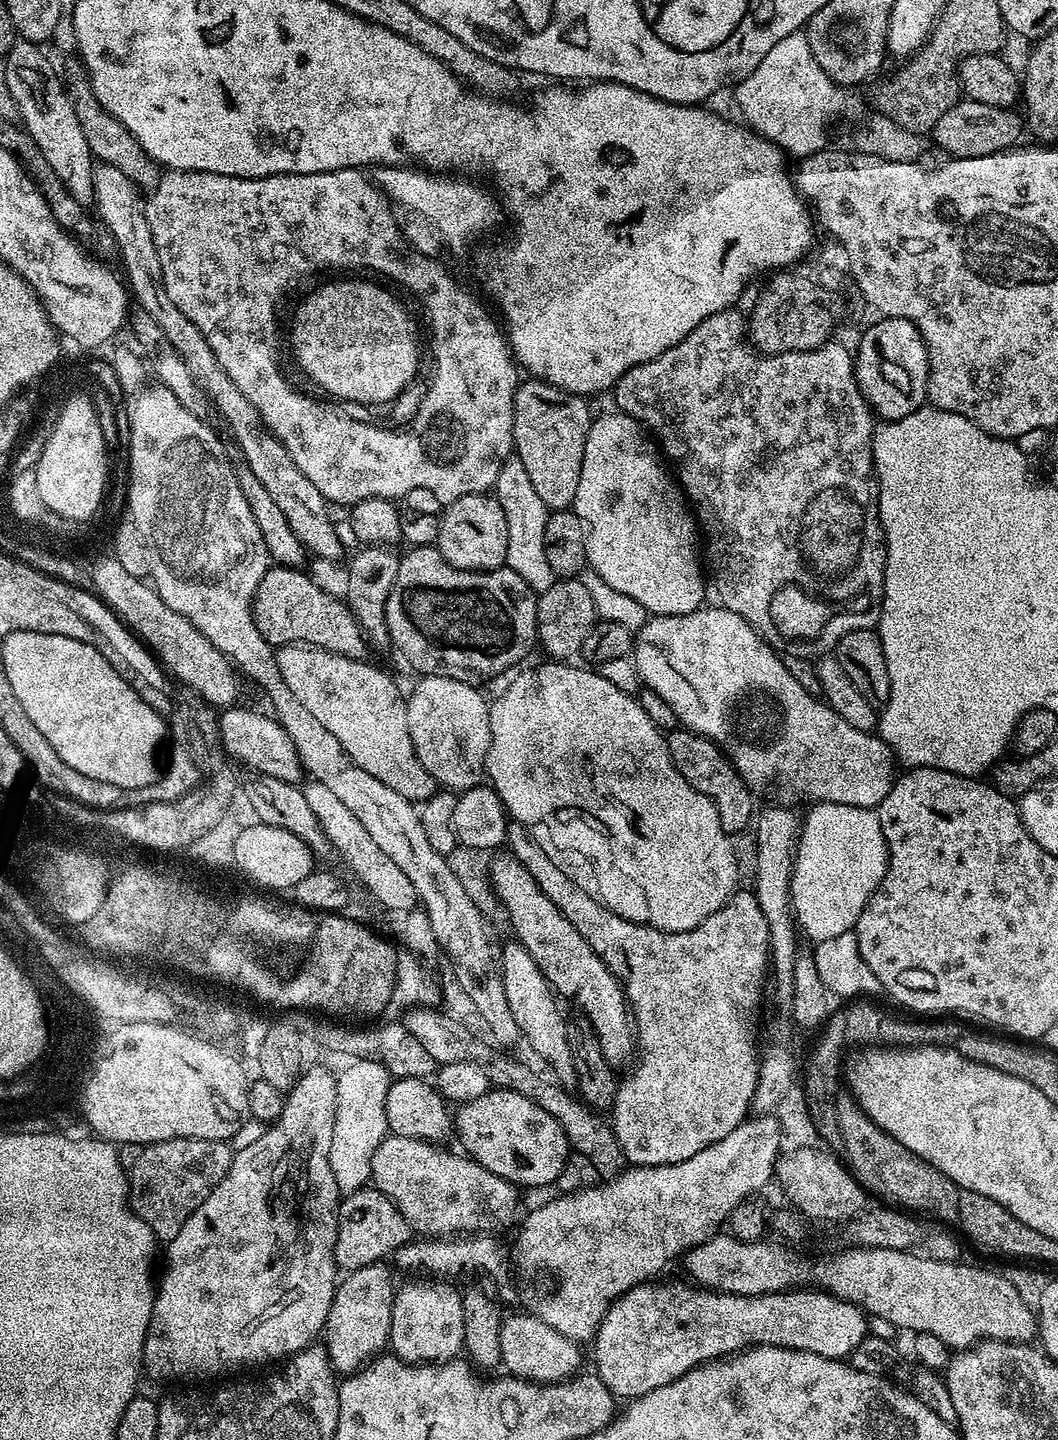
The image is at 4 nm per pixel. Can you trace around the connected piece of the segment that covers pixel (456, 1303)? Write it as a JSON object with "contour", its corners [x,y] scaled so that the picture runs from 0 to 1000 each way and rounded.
{"contour":[[[386,888],[389,889],[375,894],[371,905],[371,920],[367,927],[370,941],[386,947],[418,947],[421,944],[432,944],[439,939],[439,901],[436,895],[431,895],[427,890]]]}

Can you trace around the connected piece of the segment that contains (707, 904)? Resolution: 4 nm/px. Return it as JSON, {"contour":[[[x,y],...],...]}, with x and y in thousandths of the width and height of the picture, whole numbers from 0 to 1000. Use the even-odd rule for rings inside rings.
{"contour":[[[541,460],[518,460],[522,461],[510,461],[508,464],[497,465],[496,467],[489,466],[487,467],[489,469],[481,474],[480,478],[469,486],[466,485],[462,490],[464,515],[463,521],[460,522],[458,538],[462,540],[464,547],[474,554],[476,562],[480,563],[481,567],[489,572],[495,573],[499,569],[507,569],[507,567],[514,567],[514,564],[522,564],[522,561],[526,561],[526,558],[537,558],[543,562],[551,562],[555,569],[560,573],[565,574],[565,578],[569,579],[568,581],[571,583],[584,583],[582,592],[592,593],[592,594],[586,593],[586,594],[570,599],[575,603],[568,608],[567,614],[566,624],[571,630],[587,636],[589,639],[596,639],[599,642],[612,642],[613,644],[621,644],[627,647],[656,646],[664,640],[671,638],[671,635],[675,635],[683,628],[688,627],[692,620],[697,619],[696,611],[700,610],[699,605],[696,601],[696,590],[693,581],[686,576],[682,576],[682,571],[679,568],[679,563],[675,560],[675,557],[671,557],[671,554],[667,554],[667,551],[660,551],[660,549],[656,549],[656,546],[652,546],[652,543],[648,543],[648,540],[645,540],[645,538],[641,538],[641,532],[637,532],[637,529],[633,526],[629,509],[622,504],[618,504],[618,501],[614,501],[611,493],[607,493],[604,485],[598,481],[584,479],[584,476],[580,476],[580,474],[573,474],[573,471],[566,466],[559,467],[556,464],[543,464]],[[561,551],[565,553],[565,557],[567,557],[567,551],[580,551],[588,556],[584,560],[582,558],[575,560],[575,563],[573,563],[566,573],[565,568],[561,568],[561,565],[559,565]]]}

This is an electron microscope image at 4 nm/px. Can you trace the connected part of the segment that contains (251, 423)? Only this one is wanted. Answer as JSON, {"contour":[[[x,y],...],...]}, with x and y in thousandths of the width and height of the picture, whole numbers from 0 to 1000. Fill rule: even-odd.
{"contour":[[[92,113],[88,118],[88,138],[89,146],[91,144],[95,149],[94,155],[108,165],[112,180],[117,180],[116,191],[128,210],[129,208],[132,210],[129,211],[131,215],[142,218],[142,221],[153,226],[153,232],[161,235],[161,240],[168,243],[172,251],[176,251],[180,260],[183,260],[183,265],[189,267],[200,283],[216,294],[219,306],[227,311],[236,326],[240,326],[240,332],[251,338],[255,346],[259,346],[263,354],[270,357],[270,363],[274,363],[278,371],[282,371],[288,381],[306,389],[319,388],[325,383],[325,378],[314,365],[314,358],[310,356],[311,348],[301,343],[297,335],[293,335],[293,332],[289,332],[289,329],[278,324],[278,318],[274,318],[270,310],[267,310],[265,305],[248,293],[244,285],[236,282],[233,274],[229,274],[229,271],[225,271],[225,268],[214,263],[214,258],[206,254],[206,250],[202,249],[202,244],[198,243],[191,229],[187,229],[187,226],[183,226],[183,224],[180,224],[180,221],[176,221],[176,218],[172,218],[172,215],[161,210],[161,204],[157,204],[153,193],[153,182],[149,182],[149,171],[146,171],[146,163],[142,163],[142,154],[138,154],[138,139],[133,131],[123,126],[123,124],[119,124],[112,115]]]}

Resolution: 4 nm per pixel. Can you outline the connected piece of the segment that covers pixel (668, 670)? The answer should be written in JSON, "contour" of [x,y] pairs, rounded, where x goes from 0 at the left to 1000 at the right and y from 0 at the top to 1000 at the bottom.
{"contour":[[[663,421],[659,425],[653,425],[652,426],[616,428],[600,440],[599,460],[601,462],[601,468],[605,470],[608,477],[618,479],[618,482],[623,482],[625,485],[629,485],[629,488],[633,488],[635,497],[639,498],[640,501],[649,508],[658,508],[662,511],[666,511],[669,514],[674,514],[681,519],[685,525],[688,526],[689,529],[696,533],[696,536],[701,540],[703,545],[710,547],[712,551],[718,551],[718,550],[726,550],[731,547],[741,555],[738,556],[741,557],[749,557],[745,556],[764,556],[763,557],[774,557],[776,558],[792,557],[800,560],[828,562],[834,557],[834,554],[837,554],[837,551],[841,551],[841,549],[844,544],[847,544],[849,538],[849,528],[843,524],[841,518],[837,518],[837,515],[832,513],[831,510],[816,508],[815,507],[807,507],[807,504],[803,504],[803,501],[800,501],[800,499],[793,497],[784,489],[776,488],[770,483],[767,484],[756,476],[755,471],[737,459],[740,458],[738,453],[734,453],[701,428],[683,421],[676,421],[677,422],[669,422]]]}

